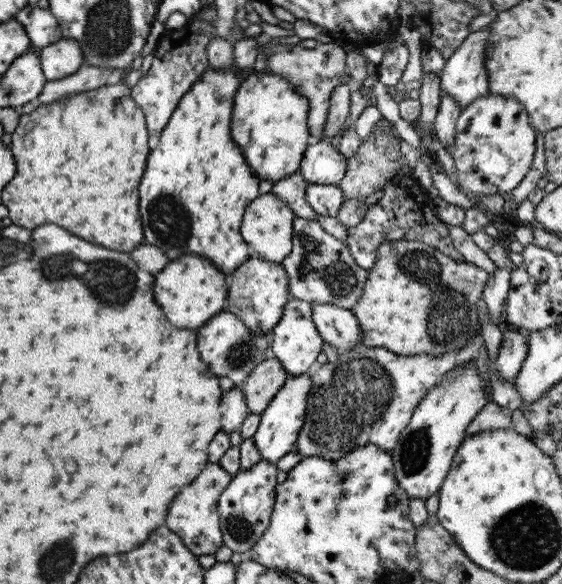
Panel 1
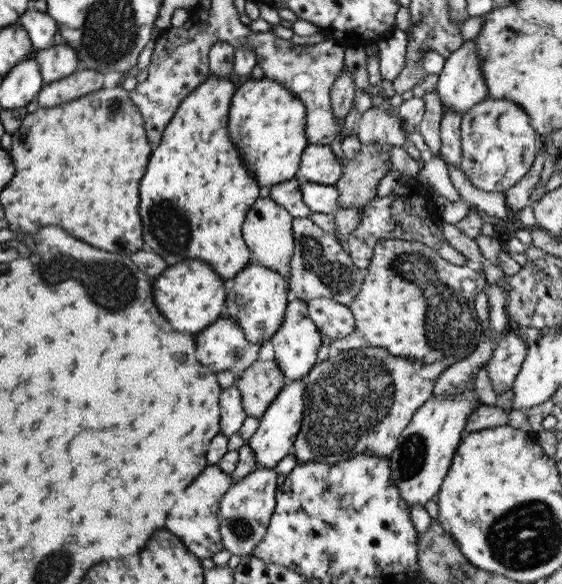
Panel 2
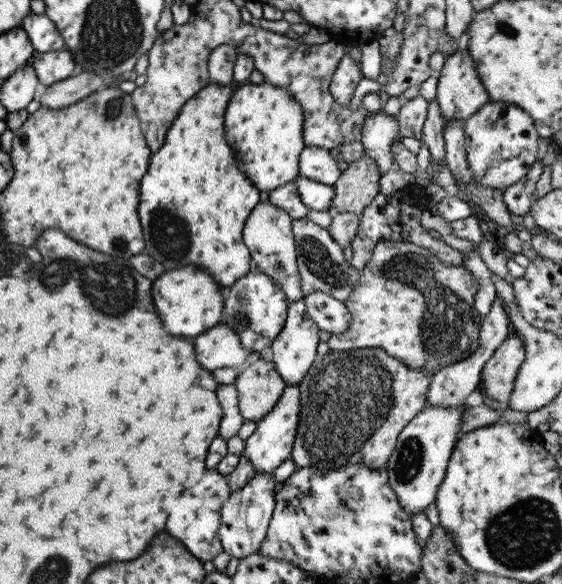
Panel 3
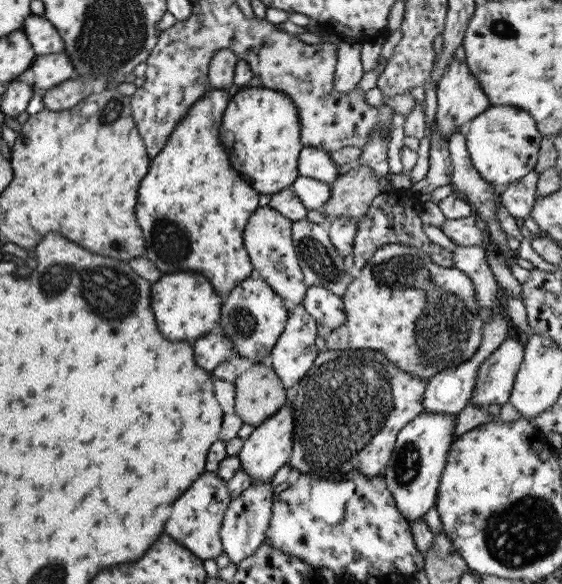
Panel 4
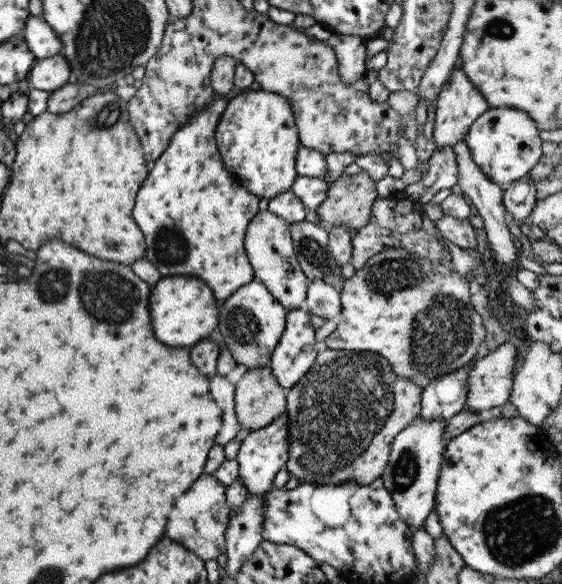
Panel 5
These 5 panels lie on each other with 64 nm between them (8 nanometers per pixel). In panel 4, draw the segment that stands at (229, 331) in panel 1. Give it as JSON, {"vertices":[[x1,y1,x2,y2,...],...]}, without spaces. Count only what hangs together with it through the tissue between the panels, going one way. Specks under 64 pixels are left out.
{"vertices":[[218,329,195,339,193,344,195,364,198,368,203,368,205,372,211,372,219,363,229,360,229,357,236,352,231,340]]}

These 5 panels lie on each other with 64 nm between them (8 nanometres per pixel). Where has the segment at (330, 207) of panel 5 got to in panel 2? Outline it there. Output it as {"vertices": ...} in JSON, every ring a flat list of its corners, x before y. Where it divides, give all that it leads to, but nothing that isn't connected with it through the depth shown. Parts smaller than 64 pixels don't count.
{"vertices":[[372,144,362,146,357,156,345,162,339,180,334,184,339,194,339,208,359,208,361,210,367,202,376,196,375,190,379,180,391,169,387,154,390,148,381,147,378,144,376,146,372,146]]}

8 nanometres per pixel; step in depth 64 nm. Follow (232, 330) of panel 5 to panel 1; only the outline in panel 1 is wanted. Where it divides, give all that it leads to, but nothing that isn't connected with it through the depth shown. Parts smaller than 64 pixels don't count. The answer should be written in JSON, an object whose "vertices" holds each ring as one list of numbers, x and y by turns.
{"vertices":[[250,256,231,272,226,302,222,310,235,314,251,330,251,334,261,336,272,330,271,328,279,322,289,297,288,278,282,266]]}

